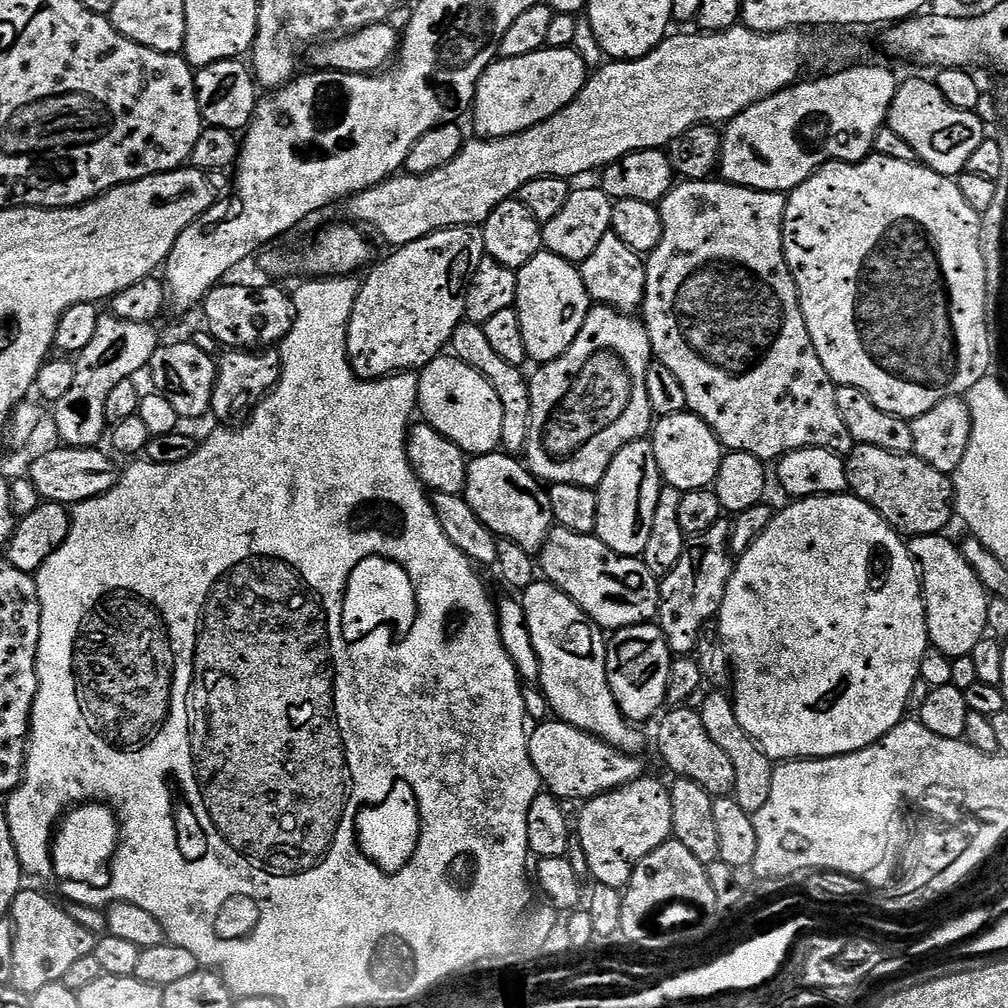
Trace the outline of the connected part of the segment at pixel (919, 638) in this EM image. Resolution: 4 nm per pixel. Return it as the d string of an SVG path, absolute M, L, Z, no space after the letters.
M841 494L839 496L811 496L805 500L796 500L789 508L784 508L775 513L770 522L770 526L766 526L766 530L762 530L762 538L758 538L758 542L754 542L754 546L750 546L750 550L746 550L735 561L732 569L732 577L726 586L726 598L722 598L722 606L718 617L718 631L724 644L728 648L728 653L732 655L732 666L734 669L734 703L736 713L738 714L738 722L742 726L742 730L746 730L746 734L750 734L750 738L754 738L754 742L758 742L758 746L770 759L774 762L787 762L790 760L822 760L825 756L845 756L851 752L862 750L866 746L870 746L874 742L878 742L882 737L894 730L894 726L898 726L901 720L905 719L908 712L907 699L910 698L910 692L914 688L916 680L920 679L920 667L922 666L922 658L927 654L930 647L928 639L928 623L926 622L926 614L924 613L924 590L920 583L920 570L915 560L912 558L911 552L908 550L905 537L897 532L895 528L889 526L878 513L876 513L870 505L862 502L857 496L851 494Z

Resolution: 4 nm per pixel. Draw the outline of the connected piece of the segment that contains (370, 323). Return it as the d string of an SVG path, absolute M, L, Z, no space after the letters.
M476 226L444 228L418 238L413 244L399 245L393 252L396 253L386 257L380 265L377 263L367 273L368 281L365 279L361 283L354 310L350 314L348 360L362 380L380 380L397 372L425 368L435 356L449 347L454 330L465 319L468 284L486 255L483 231Z

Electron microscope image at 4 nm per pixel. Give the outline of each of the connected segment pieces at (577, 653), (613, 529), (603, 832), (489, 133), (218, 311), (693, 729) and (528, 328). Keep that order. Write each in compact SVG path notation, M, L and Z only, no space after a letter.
M537 582L529 586L522 594L522 603L524 605L524 613L526 614L526 622L530 630L530 638L534 638L534 650L538 654L538 662L540 663L540 683L538 688L543 692L545 699L548 701L549 709L565 724L574 726L583 732L589 732L591 736L598 740L604 740L611 748L618 748L621 752L629 754L640 754L644 748L644 736L639 732L635 723L629 722L622 714L622 710L618 706L618 702L614 698L614 694L610 690L610 682L608 681L608 645L605 633L595 624L589 616L577 606L566 593L560 588L555 588L553 584L547 582Z
M651 439L635 440L622 446L614 462L610 462L596 492L598 526L594 535L618 554L643 557L650 538L650 526L654 526L654 510L658 510L661 487L658 458L654 458Z
M645 774L612 792L583 801L580 817L575 817L574 833L582 840L590 877L602 886L624 890L640 862L663 843L673 839L669 785Z
M545 46L522 58L497 59L484 71L476 87L474 117L475 135L490 140L513 136L530 130L558 114L576 100L588 81L590 69L575 47L550 48Z
M221 282L209 292L202 305L203 322L214 338L228 350L268 350L290 334L296 321L291 295L280 288L247 288L244 284Z
M676 706L668 711L659 717L661 720L656 728L656 748L660 751L665 766L673 772L671 775L681 780L698 782L698 786L702 786L702 790L706 790L714 798L732 796L736 791L734 765L730 763L727 754L714 743L714 738L706 734L706 726L702 726L699 711L692 706Z
M541 250L526 262L526 266L519 268L516 277L518 294L514 307L518 318L522 318L522 338L526 341L528 360L536 360L535 363L541 365L566 354L570 342L578 338L578 330L582 330L590 307L590 297L579 267L552 252Z

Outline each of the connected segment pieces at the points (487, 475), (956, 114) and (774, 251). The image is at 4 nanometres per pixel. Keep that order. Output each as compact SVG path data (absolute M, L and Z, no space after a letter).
M503 450L472 456L468 461L466 486L462 495L466 502L470 502L470 510L474 510L474 514L478 514L478 518L482 518L484 525L490 526L490 530L495 536L502 540L518 542L518 546L522 546L522 550L539 554L554 527L548 488L537 480L521 461L520 465L516 460L519 459L515 455Z
M931 79L908 80L905 84L903 81L894 94L886 124L894 130L894 134L899 134L904 141L910 142L910 146L914 146L919 163L953 178L967 169L970 154L974 154L986 138L986 126L976 113L950 106L950 102L942 98L942 90L938 90Z
M722 178L685 180L673 186L658 205L664 226L662 242L658 242L656 249L646 256L646 290L642 305L644 329L648 331L652 343L653 357L659 363L665 364L677 376L678 382L682 382L682 390L688 403L687 411L702 418L702 422L710 426L712 433L728 452L754 454L754 458L765 462L779 461L781 456L803 448L829 448L831 452L847 457L854 447L854 441L850 430L846 430L846 422L842 422L842 414L838 414L838 386L832 381L830 374L826 374L826 366L822 366L822 358L818 358L814 350L810 330L806 330L806 318L800 309L796 280L786 262L784 215L787 205L785 193L743 188L737 184L727 184Z

